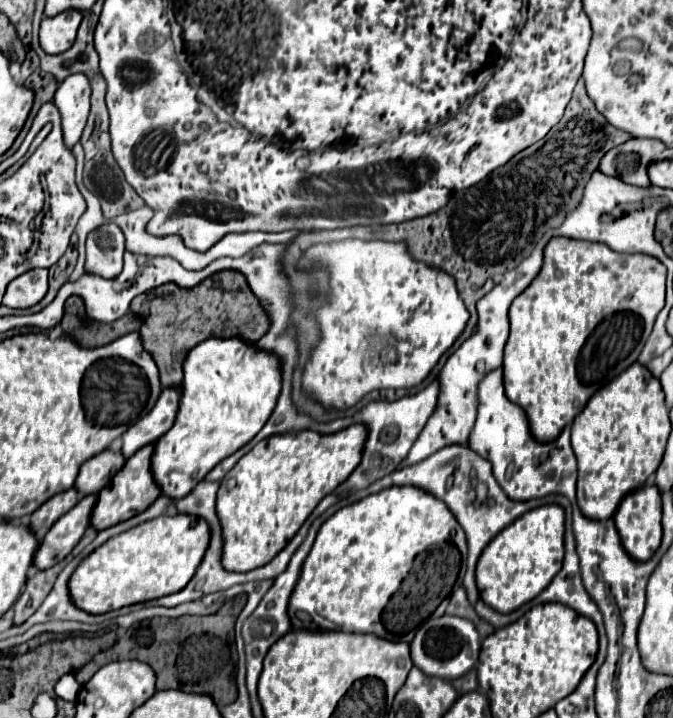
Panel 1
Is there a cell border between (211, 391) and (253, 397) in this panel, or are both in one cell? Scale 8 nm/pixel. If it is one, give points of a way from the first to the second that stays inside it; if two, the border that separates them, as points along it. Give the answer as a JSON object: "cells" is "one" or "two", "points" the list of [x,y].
{"cells":"one","points":[[232,392]]}

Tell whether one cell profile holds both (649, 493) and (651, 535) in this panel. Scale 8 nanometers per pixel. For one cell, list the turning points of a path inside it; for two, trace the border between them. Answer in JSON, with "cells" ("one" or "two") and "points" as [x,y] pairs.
{"cells":"one","points":[[655,532]]}

